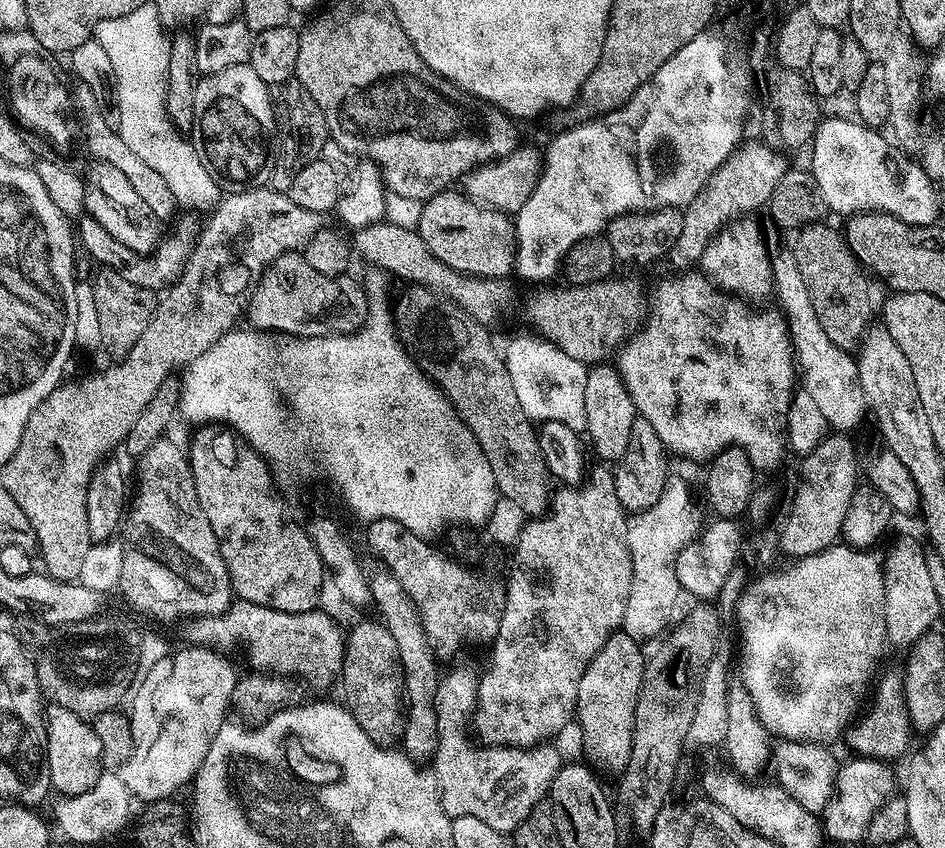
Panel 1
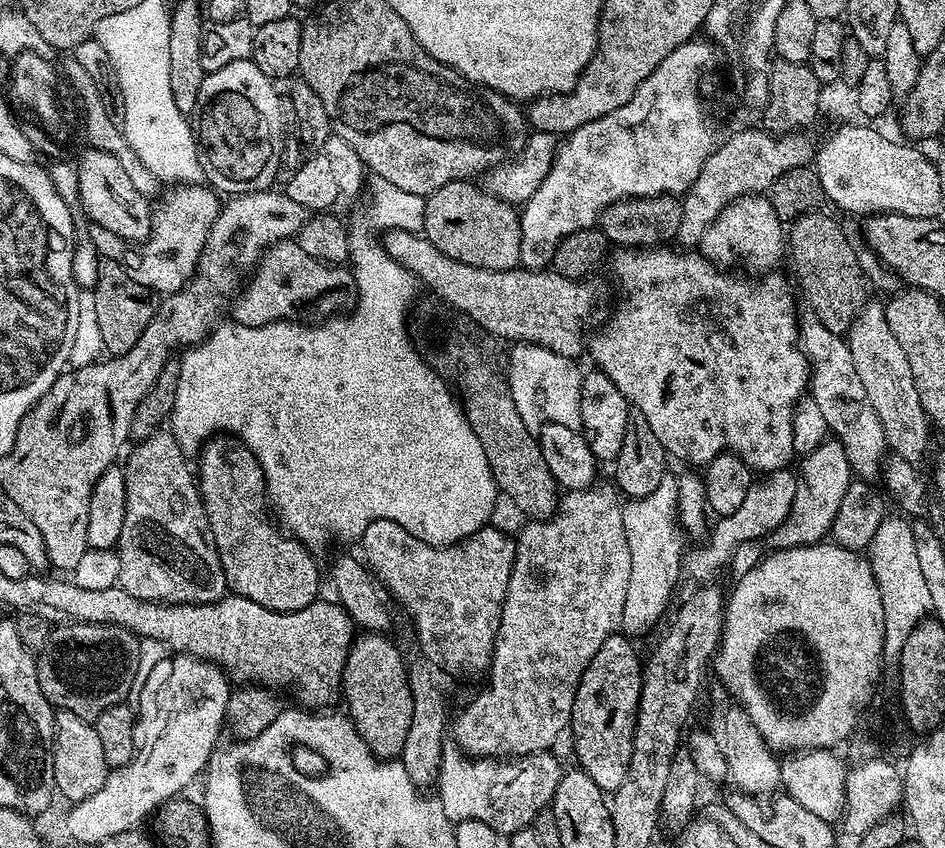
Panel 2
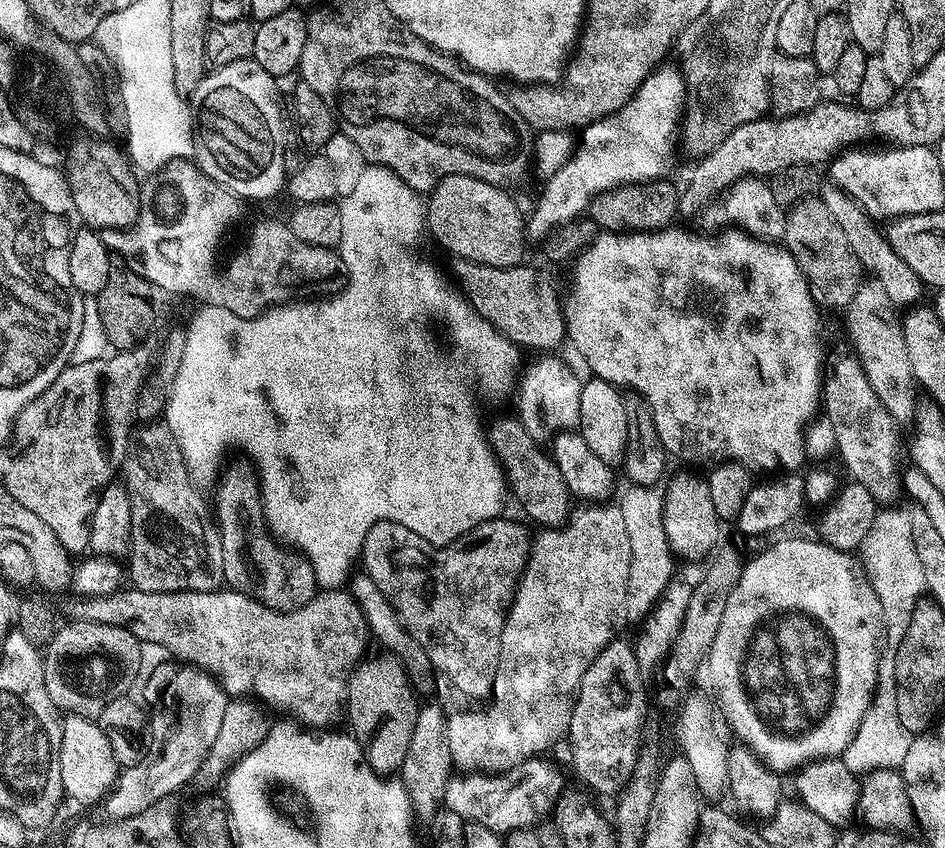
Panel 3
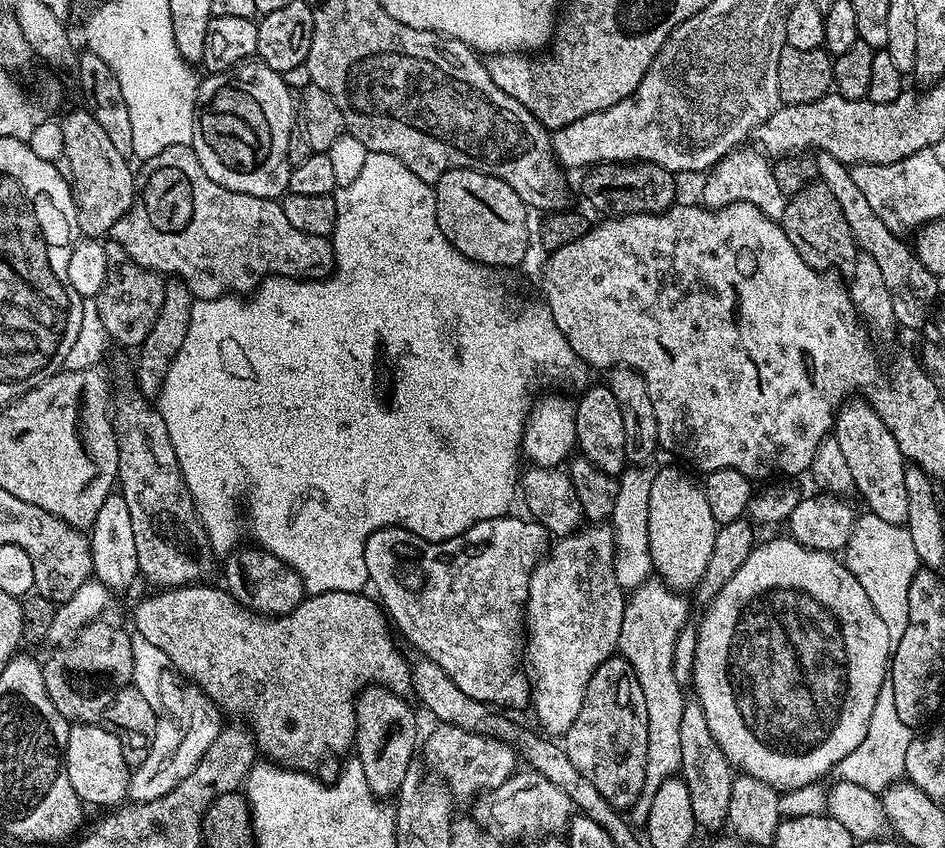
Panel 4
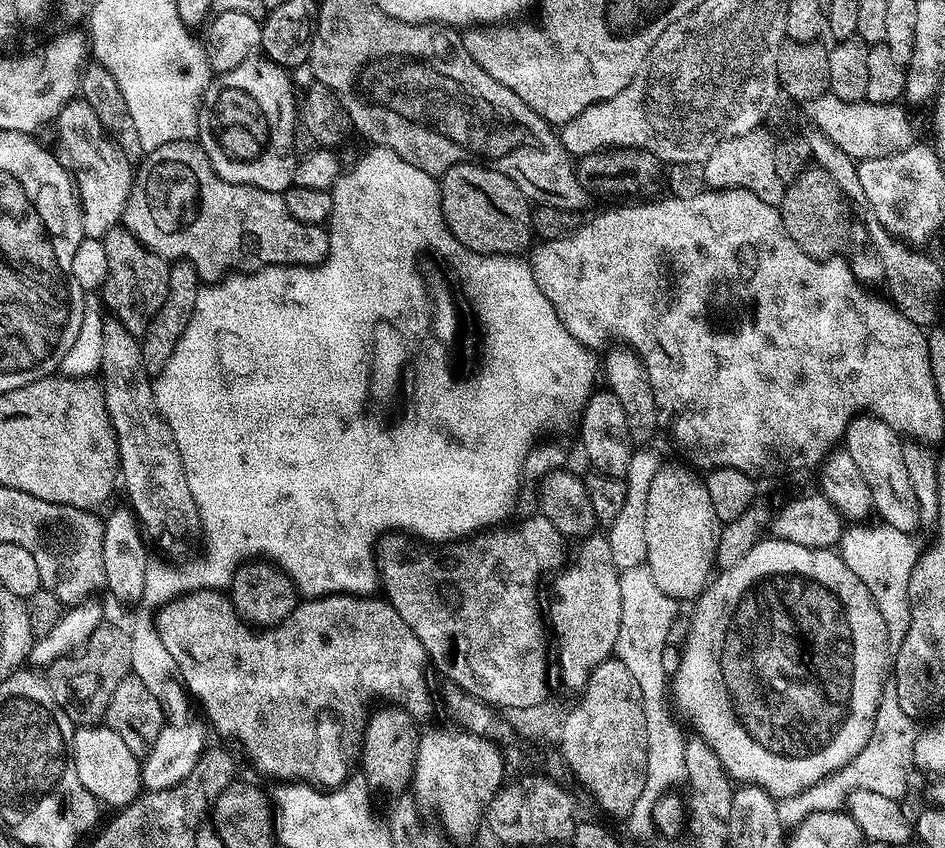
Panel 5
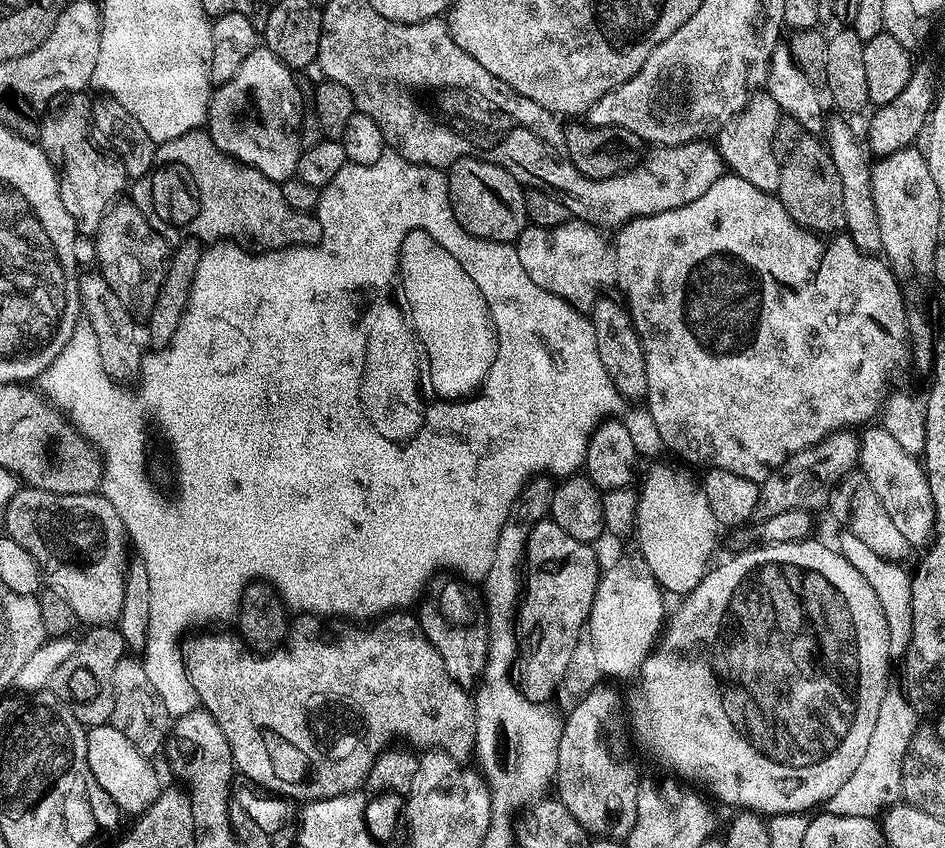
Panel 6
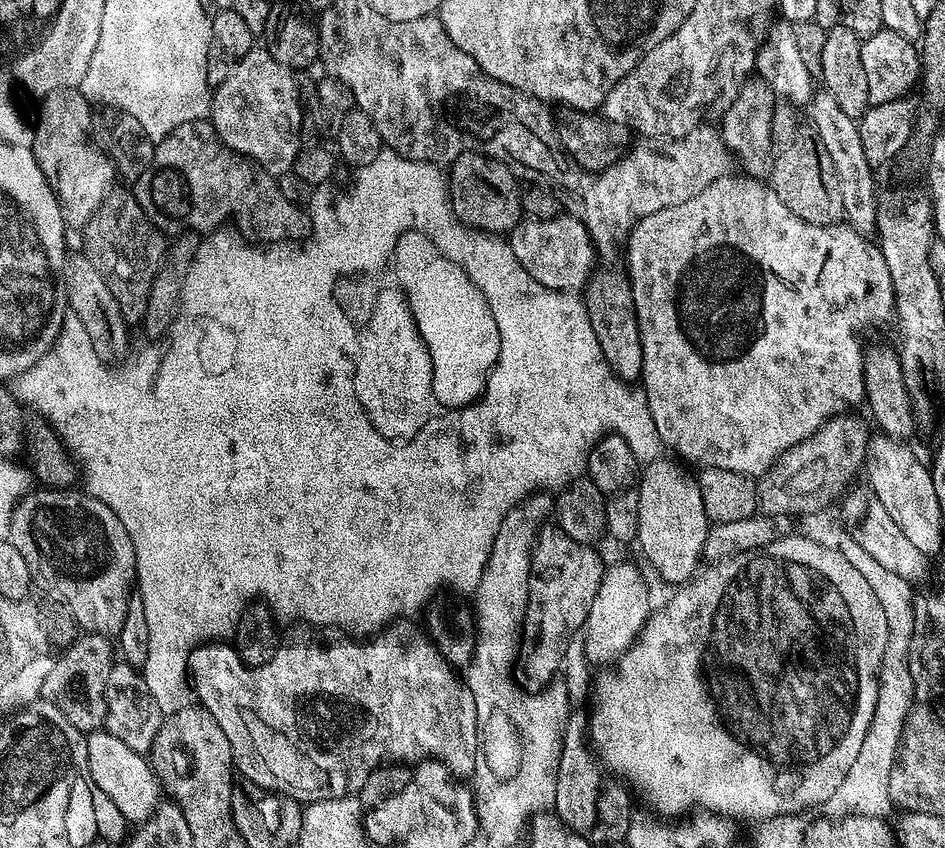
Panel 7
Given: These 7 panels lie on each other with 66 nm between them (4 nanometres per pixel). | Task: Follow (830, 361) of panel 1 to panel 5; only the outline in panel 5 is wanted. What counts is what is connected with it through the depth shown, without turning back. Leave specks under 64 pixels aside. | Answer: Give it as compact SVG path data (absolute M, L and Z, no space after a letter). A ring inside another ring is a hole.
M861 414L844 431L843 447L854 458L854 466L866 478L870 486L872 507L883 523L894 526L894 530L915 533L920 524L920 512L916 509L914 486L910 486L910 474L906 474L906 462L902 462L901 437L884 419L875 414Z

